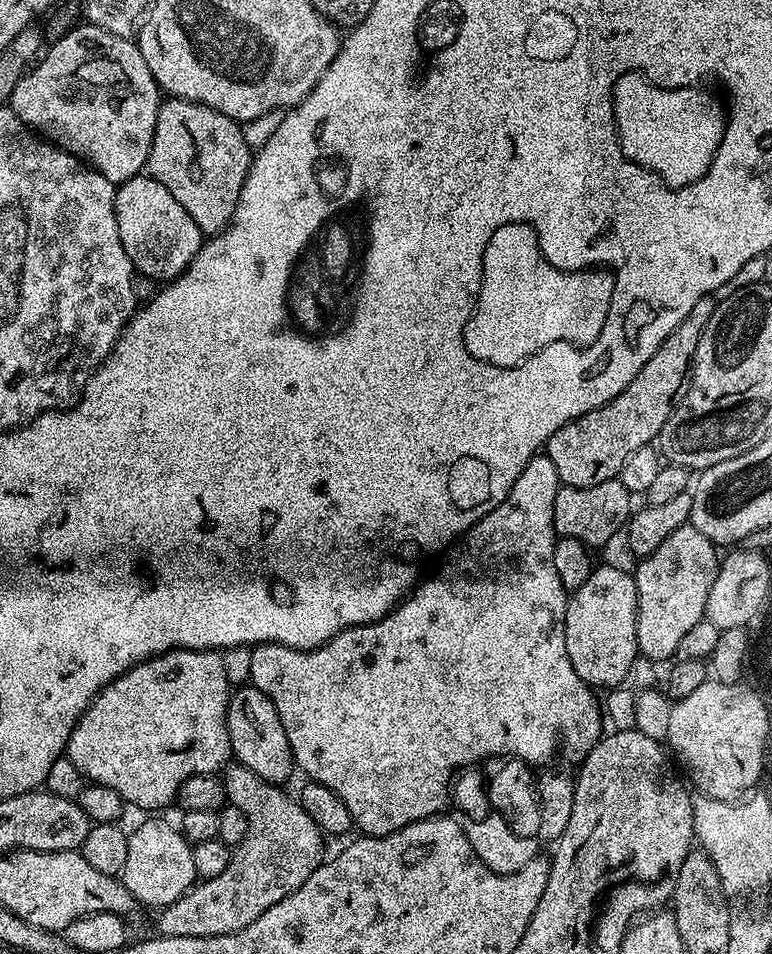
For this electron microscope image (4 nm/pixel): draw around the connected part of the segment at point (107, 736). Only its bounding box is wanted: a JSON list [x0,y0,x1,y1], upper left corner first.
[66,648,232,808]

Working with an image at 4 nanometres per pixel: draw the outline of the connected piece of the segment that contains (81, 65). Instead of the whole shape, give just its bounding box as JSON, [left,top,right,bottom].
[10,22,162,186]

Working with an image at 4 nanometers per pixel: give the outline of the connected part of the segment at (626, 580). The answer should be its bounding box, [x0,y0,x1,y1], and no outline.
[566,564,638,690]

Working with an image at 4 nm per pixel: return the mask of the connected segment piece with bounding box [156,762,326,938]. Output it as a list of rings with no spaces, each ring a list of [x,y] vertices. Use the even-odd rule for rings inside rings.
[[[238,762],[229,763],[223,769],[222,779],[227,803],[238,806],[238,810],[242,810],[242,814],[246,814],[246,838],[242,838],[242,842],[235,845],[230,858],[230,866],[226,866],[226,870],[222,870],[222,874],[218,874],[218,878],[200,880],[195,886],[189,888],[188,893],[182,898],[159,909],[157,916],[160,917],[156,920],[157,926],[160,927],[157,928],[159,935],[177,936],[178,938],[225,936],[231,932],[242,930],[246,926],[250,926],[250,922],[254,922],[254,918],[258,918],[263,912],[270,910],[270,906],[274,906],[274,902],[282,902],[282,898],[286,898],[294,890],[298,890],[298,886],[302,886],[302,882],[306,882],[306,878],[310,878],[310,874],[314,874],[314,870],[318,870],[318,866],[323,864],[326,859],[326,853],[324,853],[325,833],[320,831],[314,818],[310,818],[310,814],[306,814],[306,810],[300,805],[299,799],[295,795],[287,796],[281,785],[271,784],[258,778],[258,774],[254,774],[254,770],[250,770]]]

